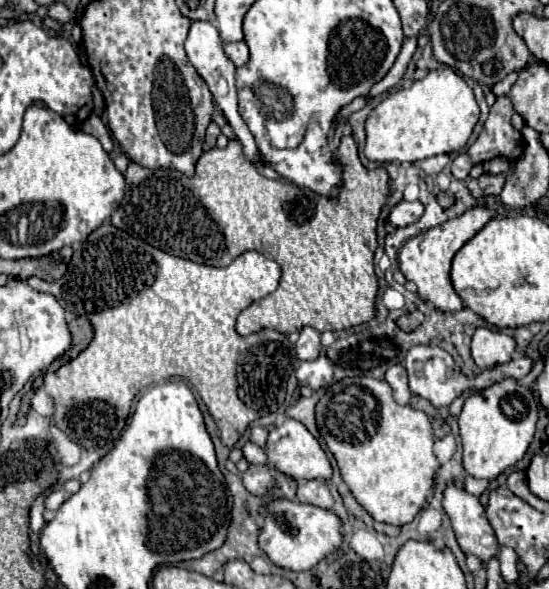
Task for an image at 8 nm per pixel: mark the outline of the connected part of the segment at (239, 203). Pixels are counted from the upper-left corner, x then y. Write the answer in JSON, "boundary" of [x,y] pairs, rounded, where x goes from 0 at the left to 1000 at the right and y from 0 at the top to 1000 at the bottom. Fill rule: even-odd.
{"boundary":[[[625,231],[614,268],[625,278],[625,323],[614,329],[617,340],[585,336],[563,323],[545,323],[512,306],[490,306],[475,299],[464,282],[446,268],[439,241],[417,238],[413,251],[384,251],[359,275],[359,292],[352,302],[326,295],[322,289],[297,285],[264,285],[246,275],[231,282],[228,309],[231,326],[217,346],[224,367],[253,370],[202,370],[206,384],[235,394],[246,404],[271,411],[275,418],[341,438],[359,448],[377,452],[417,452],[428,435],[439,435],[450,424],[468,424],[486,438],[497,438],[515,455],[512,489],[505,489],[490,506],[475,506],[446,523],[432,540],[432,564],[439,570],[494,557],[515,567],[545,564],[556,553],[566,553],[581,564],[592,560],[632,560],[639,553],[672,547],[683,540],[683,509],[690,496],[679,431],[687,424],[687,370],[694,353],[709,336],[709,299],[701,285],[668,289],[650,258],[643,231]]]}

